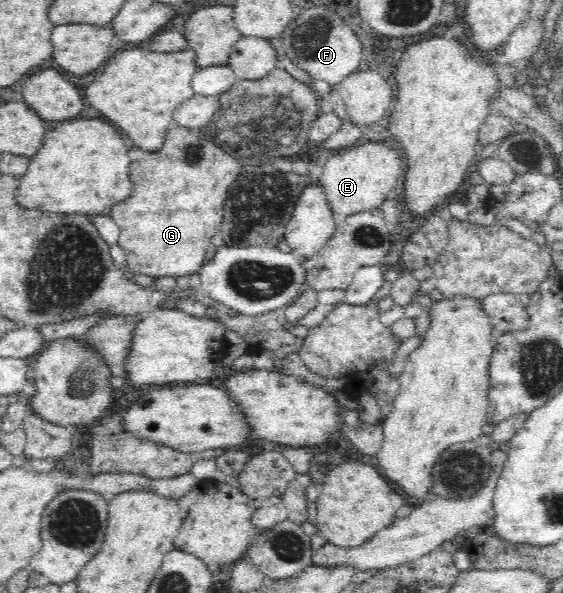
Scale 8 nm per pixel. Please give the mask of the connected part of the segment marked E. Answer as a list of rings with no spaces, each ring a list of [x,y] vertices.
[[[387,139],[379,143],[369,141],[359,146],[349,147],[325,162],[317,182],[324,193],[324,199],[327,200],[328,208],[335,217],[349,217],[355,213],[377,209],[387,195],[393,192],[395,181],[401,175],[401,163],[399,163],[401,157],[397,157],[397,153],[385,147],[383,143],[387,143]]]

